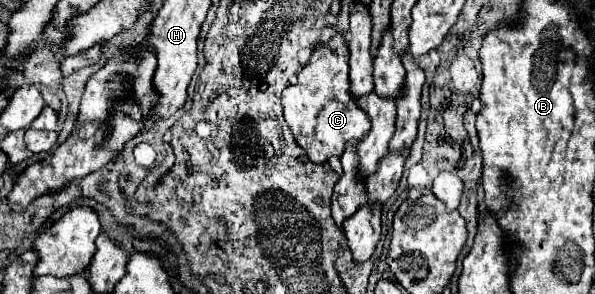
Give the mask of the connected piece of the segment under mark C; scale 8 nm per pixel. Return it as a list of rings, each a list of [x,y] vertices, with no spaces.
[[[341,34],[333,36],[329,44],[317,46],[309,64],[299,72],[299,82],[283,90],[283,112],[285,120],[295,136],[295,142],[307,152],[309,160],[315,164],[327,162],[331,156],[341,156],[349,142],[359,142],[369,134],[369,118],[367,114],[355,104],[353,96],[349,94],[349,48]]]

